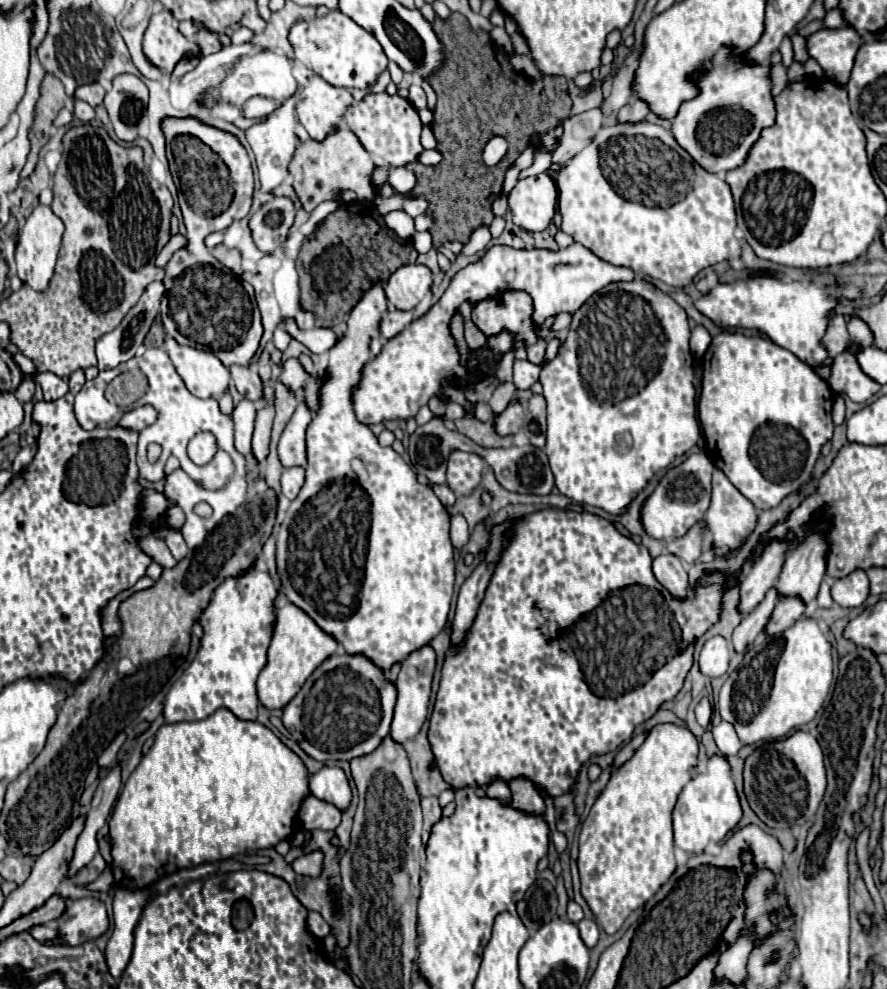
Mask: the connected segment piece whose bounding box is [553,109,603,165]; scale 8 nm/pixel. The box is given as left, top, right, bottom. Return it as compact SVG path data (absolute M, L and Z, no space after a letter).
M591 109L581 115L573 115L563 121L563 139L559 141L557 149L553 151L553 163L561 165L575 157L583 147L587 147L593 135L603 127L603 113L601 109Z

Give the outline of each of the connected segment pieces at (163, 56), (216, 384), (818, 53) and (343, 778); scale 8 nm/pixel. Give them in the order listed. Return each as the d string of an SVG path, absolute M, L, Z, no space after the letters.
M163 9L153 15L143 37L143 53L151 65L165 73L173 73L181 57L201 57L201 49L193 39L187 39L179 31L179 21L171 11Z
M165 339L165 349L185 381L187 389L199 399L219 399L229 387L229 369L209 351L197 351L195 347L181 347L175 339Z
M841 27L839 31L821 29L807 37L807 53L823 67L829 79L845 85L861 43L861 35L851 27Z
M325 765L309 779L309 791L321 801L333 803L339 811L347 811L353 799L349 779L341 767Z

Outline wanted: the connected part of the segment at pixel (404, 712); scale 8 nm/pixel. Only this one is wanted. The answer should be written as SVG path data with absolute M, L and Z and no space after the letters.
M421 647L421 651L413 651L409 659L401 663L401 671L397 677L397 705L395 705L395 715L391 723L391 737L397 743L405 743L407 739L415 737L421 729L421 725L427 719L427 707L429 707L429 695L431 695L431 681L433 681L433 671L435 671L435 653L431 647Z

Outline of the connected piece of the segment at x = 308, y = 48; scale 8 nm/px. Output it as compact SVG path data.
M329 11L325 17L301 21L293 25L289 33L289 41L295 49L295 57L313 73L323 77L333 87L357 87L357 89L371 89L377 77L387 69L387 55L383 47L359 27L351 17L343 15L341 11Z

